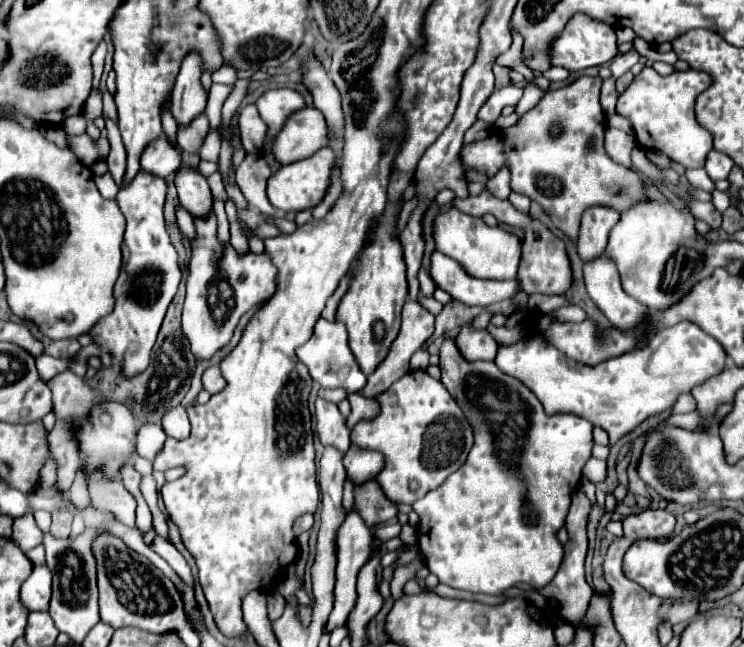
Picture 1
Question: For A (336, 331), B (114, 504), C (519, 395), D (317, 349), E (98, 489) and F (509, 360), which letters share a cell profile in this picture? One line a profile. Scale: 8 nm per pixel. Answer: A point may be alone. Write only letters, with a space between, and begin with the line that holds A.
A D
B E
C
F

